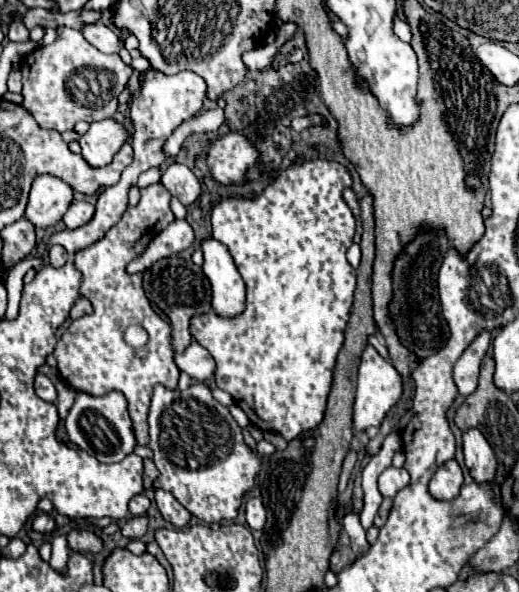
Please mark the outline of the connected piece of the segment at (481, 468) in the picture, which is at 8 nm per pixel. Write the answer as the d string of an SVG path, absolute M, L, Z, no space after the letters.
M471 427L463 431L463 455L465 455L465 465L469 467L477 483L485 481L495 483L497 457L479 429Z

